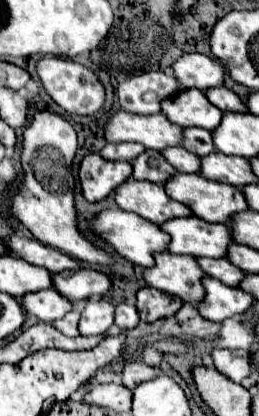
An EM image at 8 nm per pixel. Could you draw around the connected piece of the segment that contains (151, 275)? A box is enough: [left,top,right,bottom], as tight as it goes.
[144,252,204,302]

